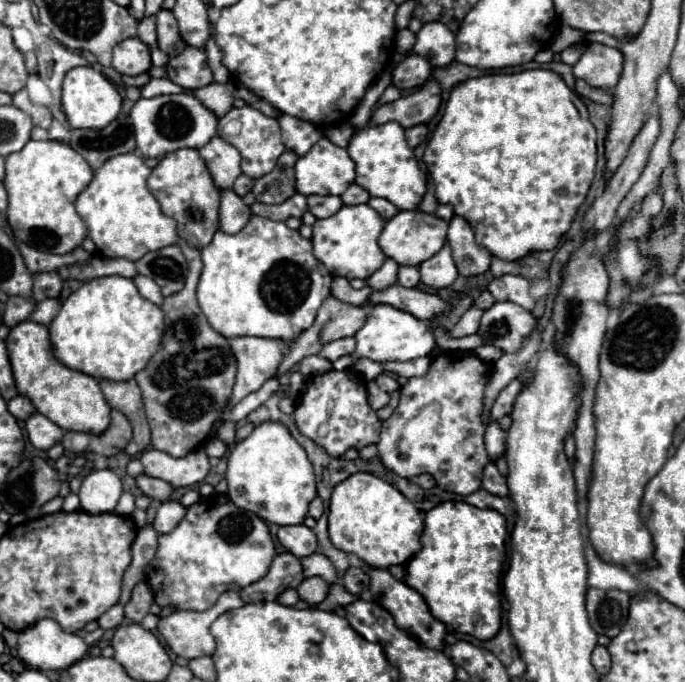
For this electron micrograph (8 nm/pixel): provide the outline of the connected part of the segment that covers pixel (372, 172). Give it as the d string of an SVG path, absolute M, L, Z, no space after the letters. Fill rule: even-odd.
M399 123L359 129L349 141L349 157L355 161L355 183L365 187L373 197L389 199L399 209L415 209L425 195L425 173L419 169L411 147L405 141L405 129Z

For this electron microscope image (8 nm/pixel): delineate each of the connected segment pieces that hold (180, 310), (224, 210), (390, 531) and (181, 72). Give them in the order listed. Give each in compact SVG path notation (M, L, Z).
M179 239L179 247L189 263L187 283L179 293L165 297L161 305L165 313L161 351L157 351L147 367L135 375L151 427L151 445L171 457L185 457L209 439L213 423L227 407L237 373L237 361L229 341L211 329L197 305L195 289L203 267L201 253L185 239Z
M221 191L221 207L219 207L219 229L223 233L239 233L245 223L249 221L251 211L249 207L241 201L239 195L233 191Z
M355 473L335 487L329 503L329 539L345 553L355 553L373 569L407 563L421 547L423 515L393 485L371 473Z
M185 45L185 49L179 55L169 57L165 69L167 69L167 79L185 89L205 87L213 81L211 69L207 65L207 53L205 49L199 47Z

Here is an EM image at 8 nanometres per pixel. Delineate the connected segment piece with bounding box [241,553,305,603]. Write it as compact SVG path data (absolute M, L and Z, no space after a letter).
M281 553L275 555L269 573L263 579L241 589L241 597L245 603L275 601L285 589L297 589L303 579L301 559L291 553Z

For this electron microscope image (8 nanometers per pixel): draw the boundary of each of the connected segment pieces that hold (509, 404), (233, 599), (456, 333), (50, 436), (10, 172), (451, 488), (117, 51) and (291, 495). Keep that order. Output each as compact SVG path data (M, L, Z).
M519 379L511 381L511 383L499 393L499 397L495 399L495 403L493 403L493 407L491 407L491 419L497 421L497 419L501 419L503 415L509 415L511 409L513 409L513 401L515 401L515 397L521 393L521 389L523 389L523 385L521 385Z
M225 591L217 603L213 607L209 607L207 611L175 611L167 617L159 617L159 633L163 635L163 639L167 641L167 645L171 647L171 651L183 659L197 659L197 657L203 657L203 655L213 655L215 651L215 641L213 641L213 635L209 633L209 627L211 623L231 611L231 609L237 609L237 607L243 607L243 601L239 597L239 591Z
M471 307L463 317L461 321L449 331L453 337L465 337L465 335L473 335L477 329L479 329L479 321L481 321L481 315L483 315L483 309L479 307Z
M41 413L31 415L27 419L27 423L25 423L25 429L27 429L29 441L33 443L33 447L43 449L43 451L57 445L61 441L61 437L63 437L63 429L57 427L55 423L51 423L51 419L47 419Z
M29 141L21 151L7 155L3 183L9 195L7 219L13 235L43 253L65 255L77 249L87 235L87 227L75 211L75 199L91 179L93 171L87 161L63 141Z
M441 351L439 355L435 355L427 375L411 377L401 387L397 409L393 411L393 415L387 421L383 421L381 439L377 443L383 465L389 471L393 471L405 479L417 477L421 473L429 473L437 481L437 487L443 491L449 491L449 493L469 495L469 493L477 491L481 487L483 467L489 461L485 445L483 445L483 435L485 435L487 425L483 423L481 415L483 415L485 385L489 383L491 371L493 371L491 363L481 361L471 351L465 351L465 353Z
M125 39L113 49L113 69L121 75L141 75L151 67L149 47L141 39Z
M279 421L255 425L251 435L235 445L229 455L225 473L229 499L275 525L299 525L307 515L309 503L317 497L313 465L305 449L293 439L289 429Z

